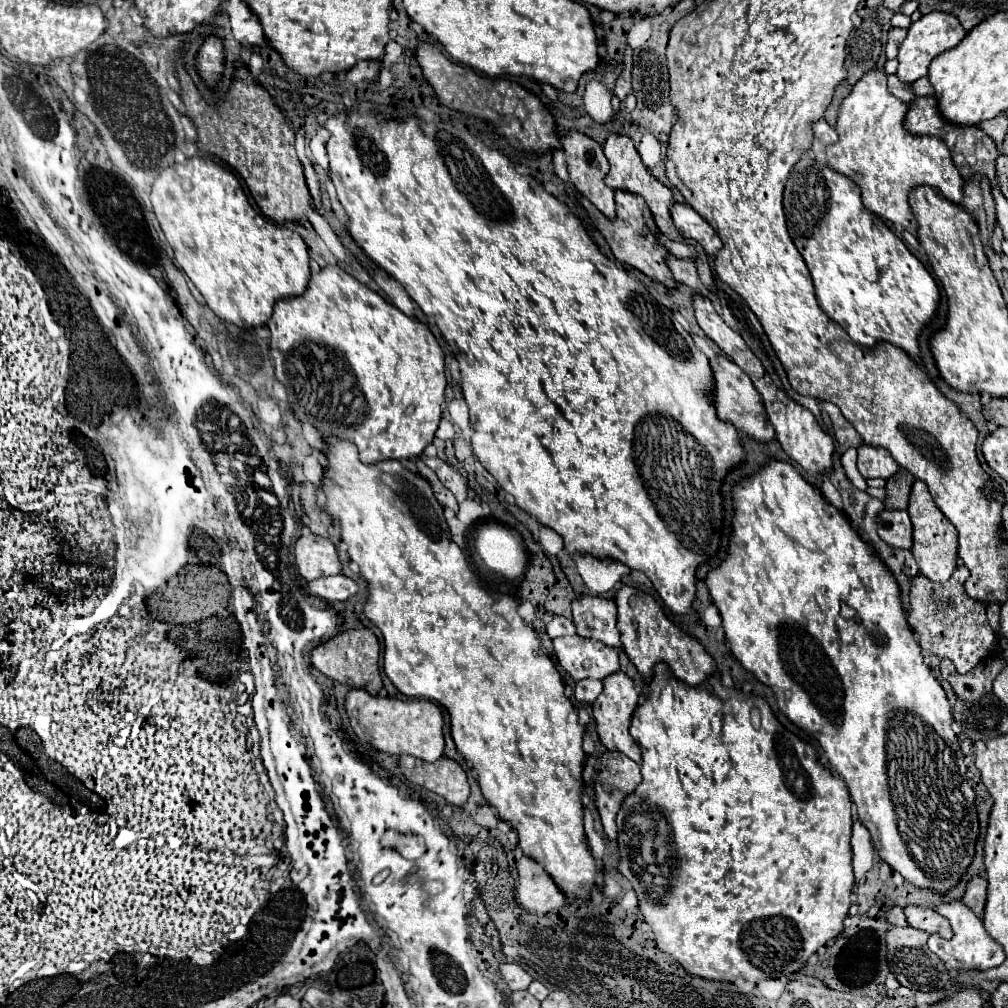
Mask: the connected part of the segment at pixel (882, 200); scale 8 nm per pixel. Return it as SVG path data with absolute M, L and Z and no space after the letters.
M872 70L864 74L840 106L836 130L840 140L826 148L828 166L852 178L862 192L864 206L876 216L900 224L916 234L918 222L910 208L910 192L918 184L940 186L942 194L954 204L964 202L964 178L952 162L948 146L934 136L914 136L904 130L908 104L898 100L886 88L886 72Z

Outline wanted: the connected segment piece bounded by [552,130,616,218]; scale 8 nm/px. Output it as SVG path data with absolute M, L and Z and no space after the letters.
M570 130L562 136L560 148L552 152L552 160L554 160L554 170L562 180L572 182L608 218L616 218L614 190L604 184L604 176L608 174L608 162L606 162L606 156L602 152L602 146L598 142L594 142L590 136L586 136L582 132Z

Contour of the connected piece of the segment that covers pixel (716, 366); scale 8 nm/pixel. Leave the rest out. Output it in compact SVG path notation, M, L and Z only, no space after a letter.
M726 356L712 358L712 360L710 360L710 366L712 366L712 376L714 376L712 406L716 408L716 414L718 414L722 420L732 422L734 428L742 430L744 434L748 434L748 436L752 436L752 438L756 438L756 440L762 440L762 442L772 440L774 428L772 428L772 424L768 422L768 416L766 416L762 398L760 398L760 394L756 392L754 384L748 380L748 376L746 376L734 362L730 362Z

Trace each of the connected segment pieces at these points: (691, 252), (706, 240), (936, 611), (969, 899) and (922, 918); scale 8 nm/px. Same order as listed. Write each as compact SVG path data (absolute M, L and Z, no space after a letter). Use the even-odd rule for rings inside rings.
M660 232L656 234L656 238L658 238L658 242L668 250L670 258L690 258L690 260L694 260L694 258L696 258L696 250L694 250L694 246L692 246L692 244L670 240L670 238L666 238L666 236L664 236L664 234L660 234Z
M674 204L672 206L672 218L674 218L674 224L680 228L682 236L686 240L696 240L708 256L714 256L722 248L718 234L712 230L712 226L700 214L696 214L692 210L692 206Z
M960 566L944 584L932 582L926 576L918 574L912 580L908 612L910 628L914 630L922 650L940 658L950 658L960 674L968 674L978 662L982 662L994 644L994 630L986 620L986 606L978 600L968 598L964 590L966 578L968 572L964 566Z
M974 874L966 886L964 892L964 902L982 916L984 910L984 902L986 902L986 880L982 878L982 874Z
M908 904L908 906L904 906L904 914L906 914L908 924L918 928L918 930L924 930L928 934L938 932L946 938L950 936L948 920L932 908L922 908L922 906L916 906L916 904Z

